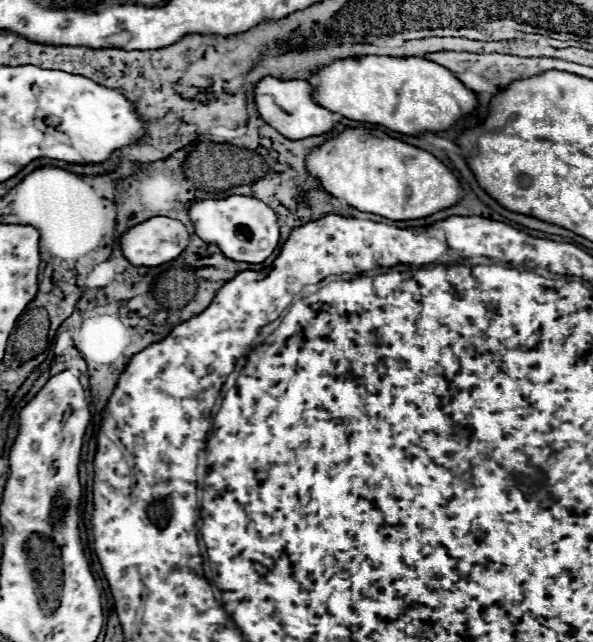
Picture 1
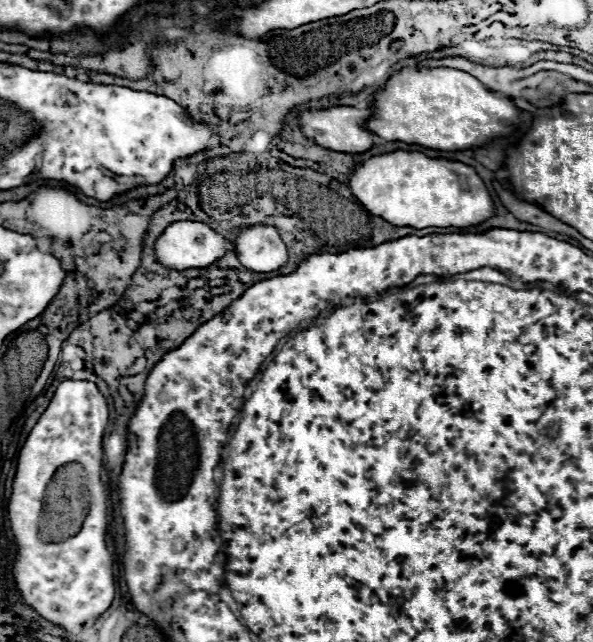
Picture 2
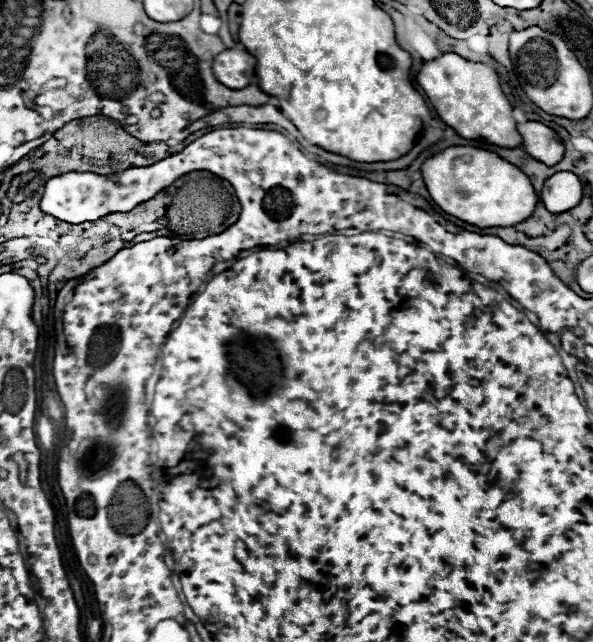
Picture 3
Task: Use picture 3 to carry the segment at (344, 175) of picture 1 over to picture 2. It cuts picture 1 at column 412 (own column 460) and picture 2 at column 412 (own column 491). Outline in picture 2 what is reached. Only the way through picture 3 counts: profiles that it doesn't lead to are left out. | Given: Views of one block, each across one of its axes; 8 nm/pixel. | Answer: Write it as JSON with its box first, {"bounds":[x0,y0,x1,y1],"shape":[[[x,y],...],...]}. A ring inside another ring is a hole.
{"bounds":[348,152,494,230],"shape":[[[386,152],[382,156],[372,156],[354,168],[354,172],[348,178],[348,186],[350,192],[356,196],[356,200],[368,212],[374,212],[374,216],[382,216],[384,220],[390,220],[390,224],[398,224],[398,226],[410,224],[410,228],[418,228],[418,230],[428,226],[468,228],[488,220],[494,212],[492,198],[472,166],[466,166],[456,160],[428,158],[426,154],[420,152]]]}

